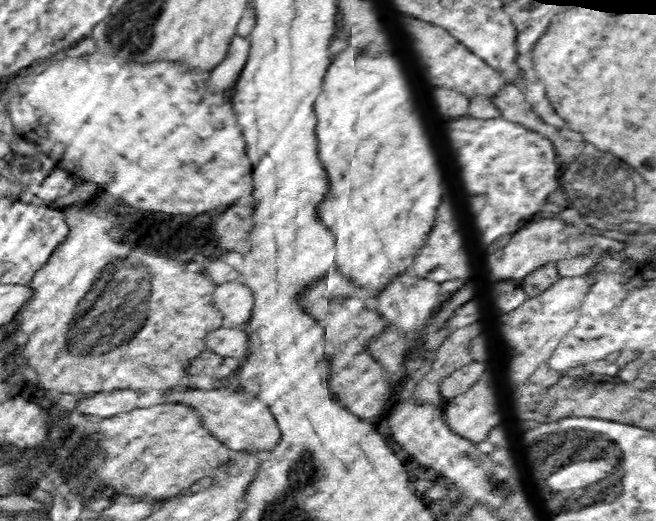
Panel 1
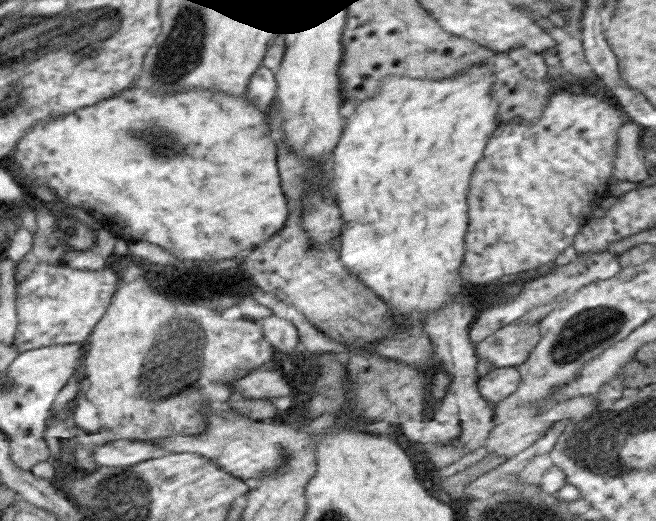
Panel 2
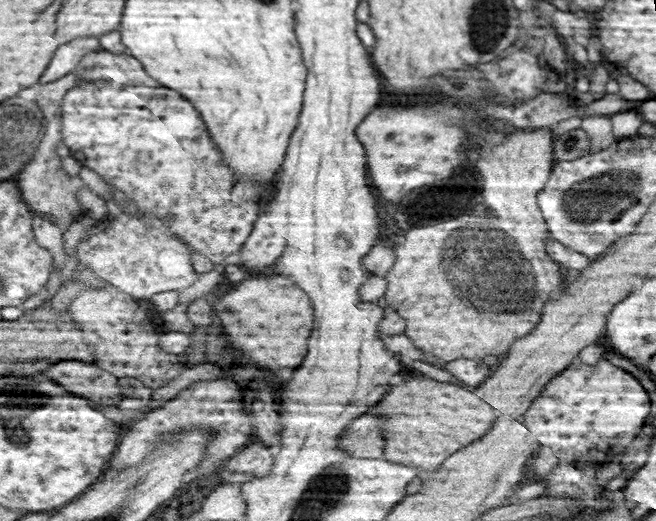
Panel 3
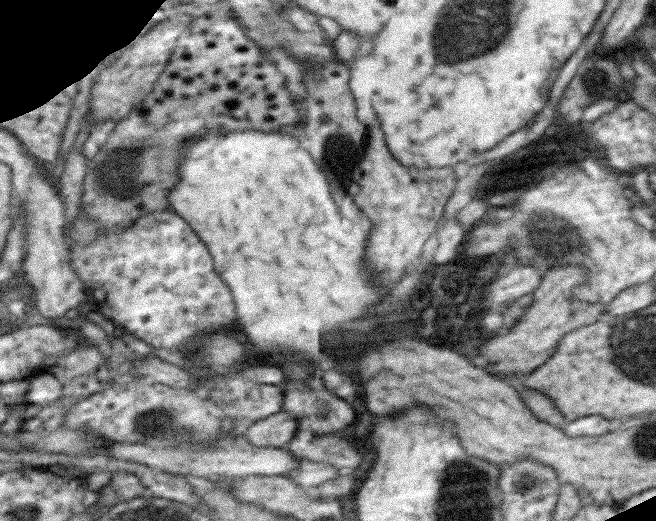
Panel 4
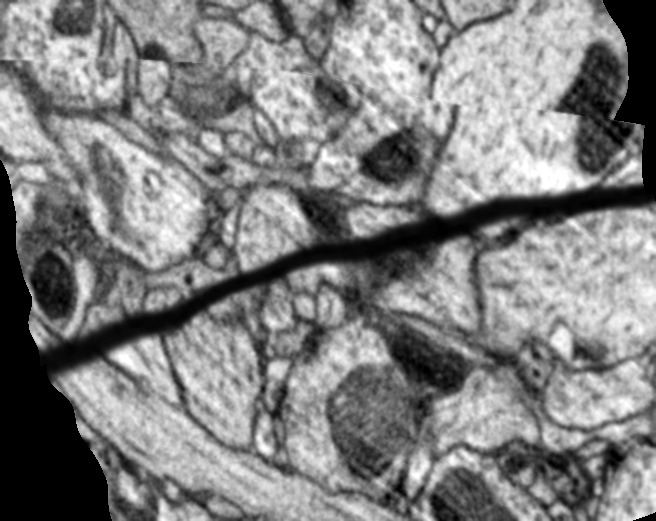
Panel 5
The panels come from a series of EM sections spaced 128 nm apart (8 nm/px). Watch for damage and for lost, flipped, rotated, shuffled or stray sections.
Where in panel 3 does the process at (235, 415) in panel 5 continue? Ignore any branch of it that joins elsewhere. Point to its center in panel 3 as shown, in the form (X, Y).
(425, 421)

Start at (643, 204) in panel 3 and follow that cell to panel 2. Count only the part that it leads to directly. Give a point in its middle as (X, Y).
(59, 305)

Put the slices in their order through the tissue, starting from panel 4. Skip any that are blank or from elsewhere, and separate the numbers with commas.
4, 2, 1, 3, 5

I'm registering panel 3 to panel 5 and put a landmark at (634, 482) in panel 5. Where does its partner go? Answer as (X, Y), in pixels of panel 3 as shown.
(628, 39)

